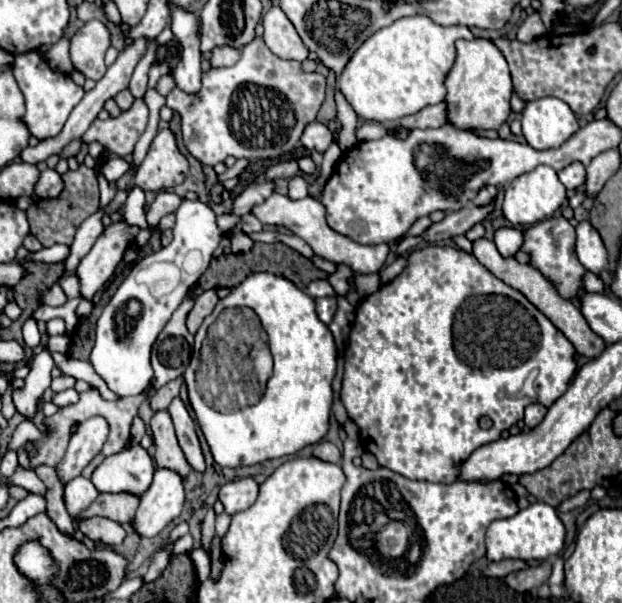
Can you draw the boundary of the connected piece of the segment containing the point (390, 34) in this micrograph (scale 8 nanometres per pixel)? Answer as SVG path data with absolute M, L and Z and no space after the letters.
M426 16L400 18L360 44L338 76L338 90L364 120L396 122L408 114L416 114L444 100L444 80L454 64L454 42L460 38L472 40L474 36L466 26L444 28Z

